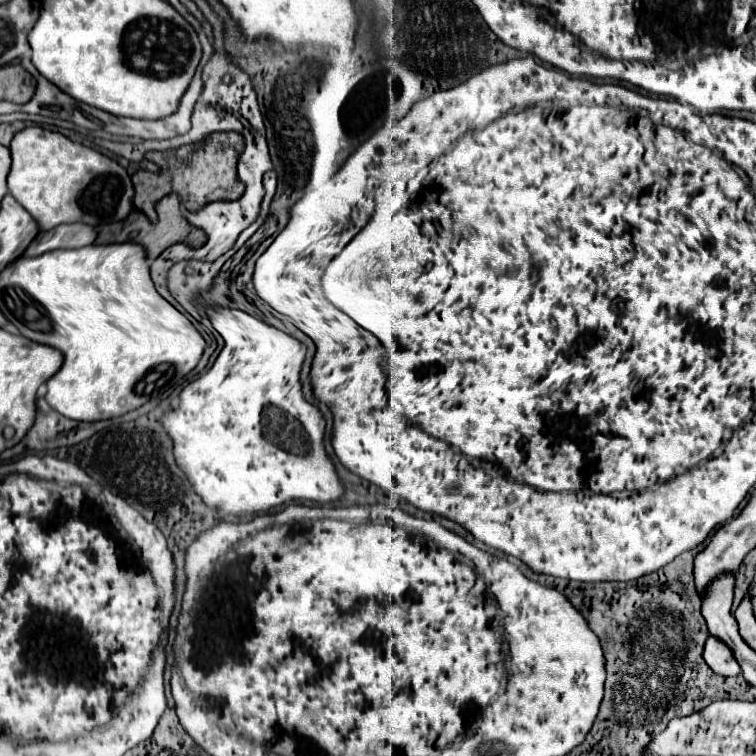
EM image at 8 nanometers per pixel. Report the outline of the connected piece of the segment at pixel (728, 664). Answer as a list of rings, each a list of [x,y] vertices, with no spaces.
[[[709,635],[705,643],[703,659],[717,675],[723,675],[723,677],[733,677],[733,675],[739,675],[741,671],[739,663],[733,657],[733,651],[721,639],[715,639],[713,635]]]

